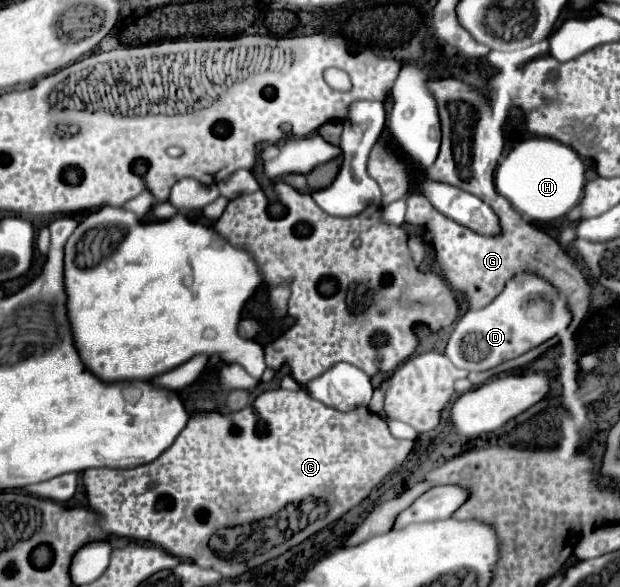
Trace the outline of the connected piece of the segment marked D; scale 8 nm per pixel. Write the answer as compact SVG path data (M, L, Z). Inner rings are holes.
M519 272L505 284L503 292L491 304L479 310L469 310L457 320L453 334L447 340L445 356L457 368L469 372L491 370L557 336L571 324L571 320L573 314L553 284L533 272Z

